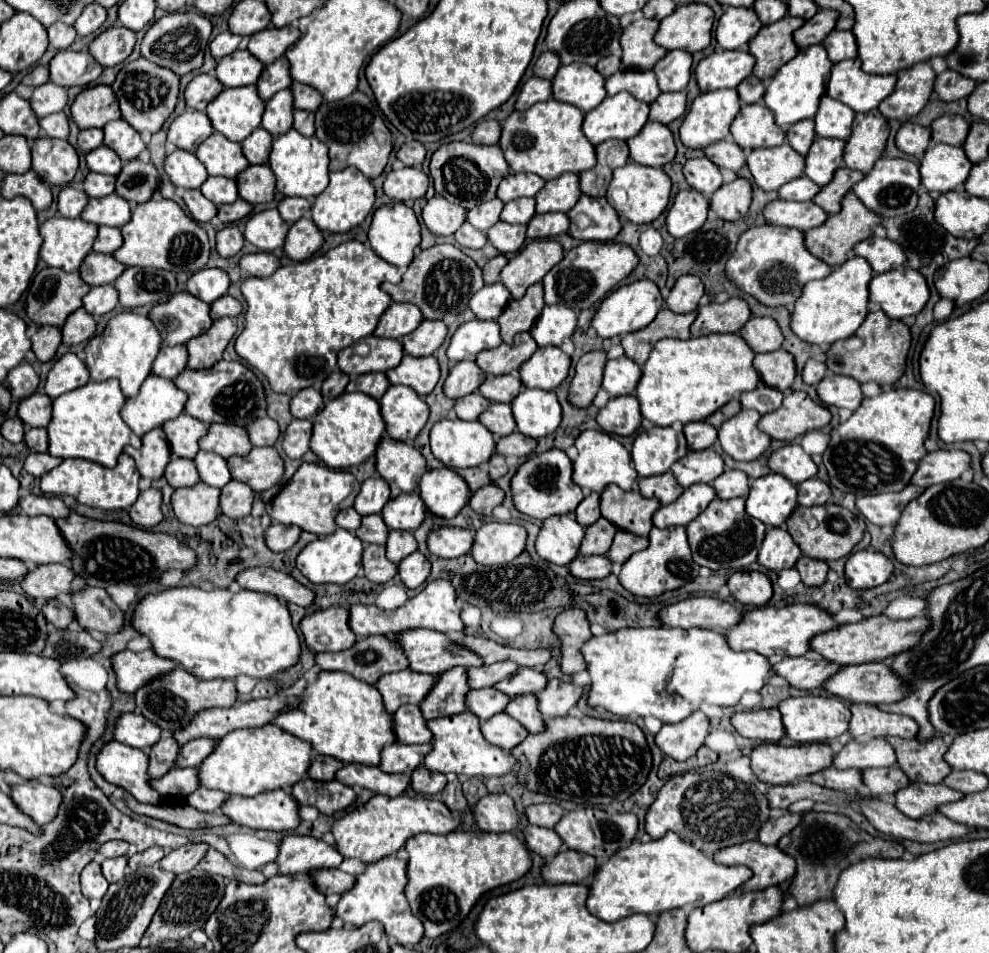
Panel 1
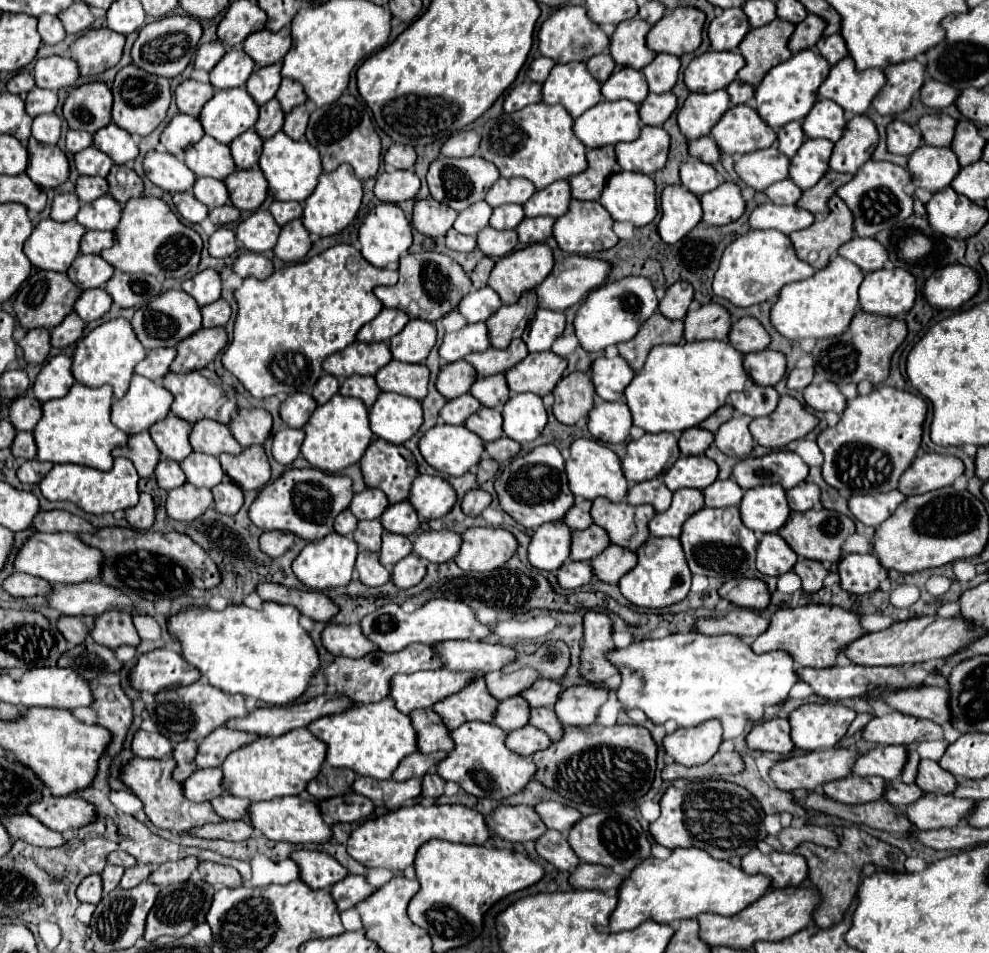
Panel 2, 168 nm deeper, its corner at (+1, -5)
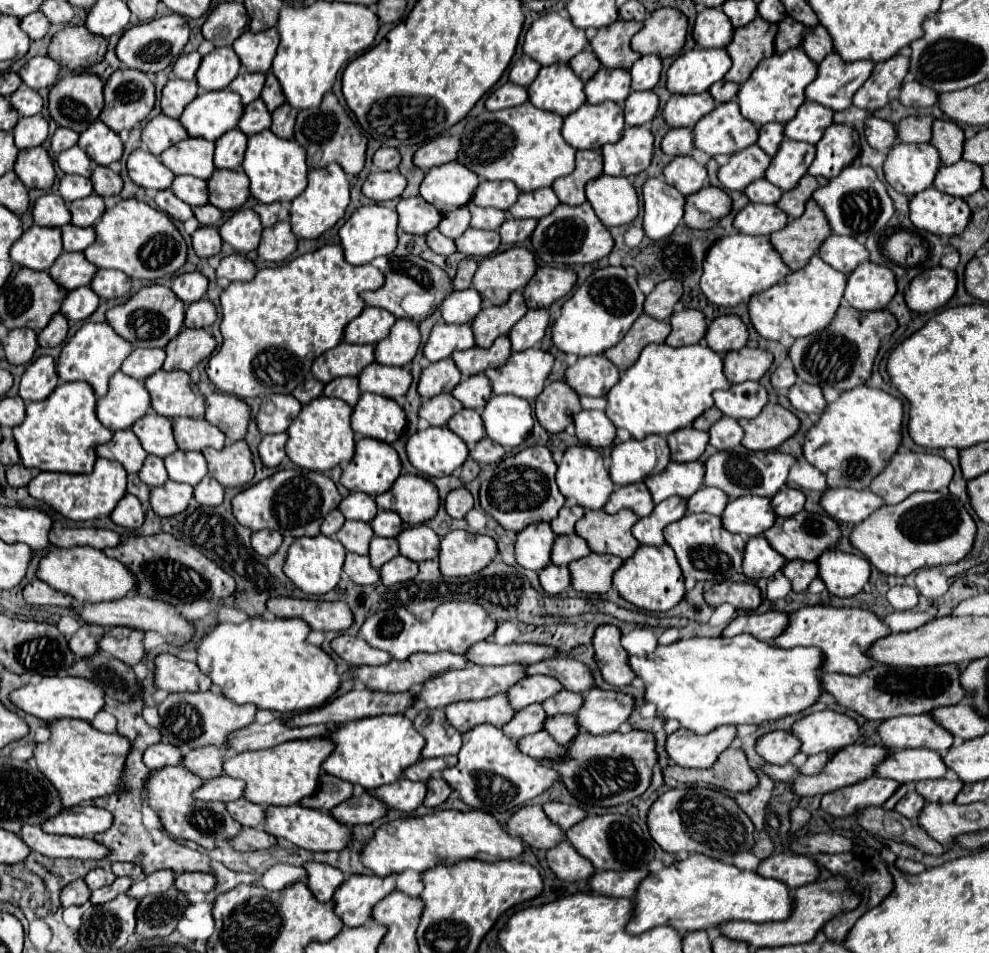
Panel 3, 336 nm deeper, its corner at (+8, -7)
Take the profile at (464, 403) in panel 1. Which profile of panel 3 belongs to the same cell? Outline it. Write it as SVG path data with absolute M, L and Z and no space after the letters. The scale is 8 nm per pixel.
M443 393L433 399L423 401L423 405L419 409L419 417L427 419L429 425L447 425L447 421L461 409L463 409L463 405L451 393Z

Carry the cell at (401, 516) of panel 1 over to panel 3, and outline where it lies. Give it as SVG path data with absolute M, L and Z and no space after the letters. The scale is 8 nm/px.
M379 511L377 517L371 521L373 533L379 537L397 537L399 531L403 531L403 521L399 519L399 515L391 513L391 511Z

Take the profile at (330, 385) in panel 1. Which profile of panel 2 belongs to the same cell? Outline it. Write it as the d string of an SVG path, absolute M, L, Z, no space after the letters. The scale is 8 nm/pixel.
M324 375L316 381L316 385L312 389L312 397L318 405L324 405L332 395L338 393L338 387L340 387L340 383L334 375Z

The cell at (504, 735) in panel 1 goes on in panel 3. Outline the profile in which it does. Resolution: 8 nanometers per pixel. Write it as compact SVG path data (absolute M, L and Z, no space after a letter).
M537 731L519 739L519 751L531 755L533 759L559 759L565 753L565 747L555 743L547 731Z

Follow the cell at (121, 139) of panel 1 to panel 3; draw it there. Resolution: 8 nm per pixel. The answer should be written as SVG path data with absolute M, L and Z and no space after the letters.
M95 121L87 131L79 137L81 149L97 163L97 165L109 165L113 161L119 161L123 155L123 143L117 133L113 133L103 121Z

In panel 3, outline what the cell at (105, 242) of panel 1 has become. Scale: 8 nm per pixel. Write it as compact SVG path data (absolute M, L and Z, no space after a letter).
M65 225L63 231L63 249L65 251L85 251L91 243L95 243L95 229L93 227L75 227Z

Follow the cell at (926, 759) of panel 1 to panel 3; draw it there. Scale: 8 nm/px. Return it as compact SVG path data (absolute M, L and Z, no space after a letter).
M929 779L929 781L917 781L915 789L919 795L925 797L925 801L939 801L939 803L951 803L957 793L961 791L963 783L959 779Z

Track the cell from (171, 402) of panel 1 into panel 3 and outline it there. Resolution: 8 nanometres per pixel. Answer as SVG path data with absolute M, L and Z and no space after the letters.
M117 371L109 381L109 393L97 399L97 419L111 431L131 429L151 409L149 397L143 381Z

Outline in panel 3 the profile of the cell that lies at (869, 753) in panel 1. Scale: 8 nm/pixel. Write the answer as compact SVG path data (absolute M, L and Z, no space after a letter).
M903 749L887 755L877 767L875 775L885 779L895 779L899 783L939 779L947 771L941 755L931 749Z

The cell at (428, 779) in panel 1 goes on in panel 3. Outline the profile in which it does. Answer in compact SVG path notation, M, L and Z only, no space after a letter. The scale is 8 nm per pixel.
M433 775L427 781L427 795L425 795L423 805L425 807L437 807L449 797L449 793L451 793L451 787L443 781L443 777L441 775Z

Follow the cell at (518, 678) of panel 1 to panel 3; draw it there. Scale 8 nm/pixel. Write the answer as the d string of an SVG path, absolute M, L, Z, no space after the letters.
M559 691L559 695L553 695L551 699L545 699L541 705L547 711L547 715L557 715L557 713L569 713L575 715L577 709L581 707L583 695L573 693L573 691Z

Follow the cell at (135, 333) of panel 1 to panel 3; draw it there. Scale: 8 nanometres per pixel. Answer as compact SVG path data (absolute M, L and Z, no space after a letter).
M85 323L63 347L57 363L57 375L61 381L87 381L93 391L103 397L107 395L109 379L115 375L127 355L131 355L133 347L123 337L115 333L115 329L109 323Z

